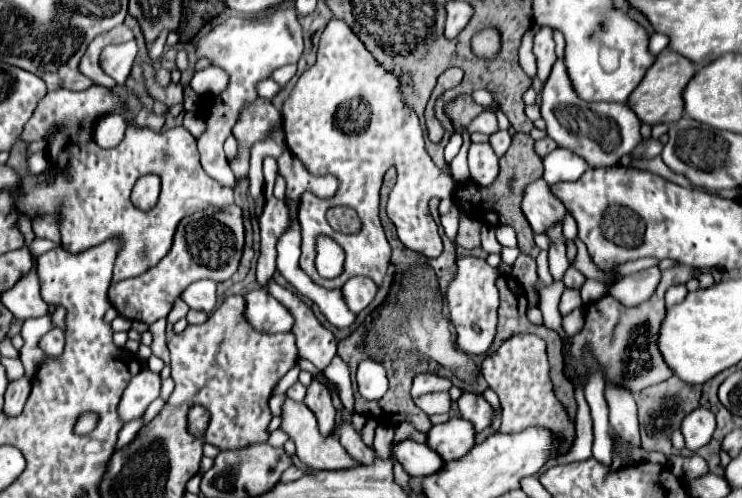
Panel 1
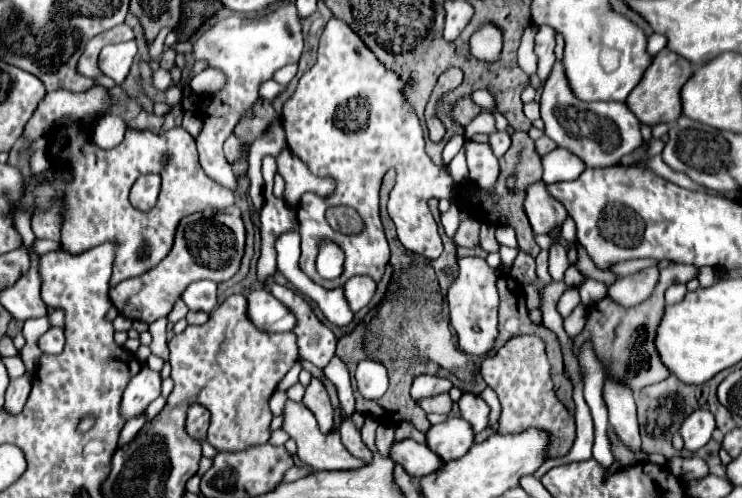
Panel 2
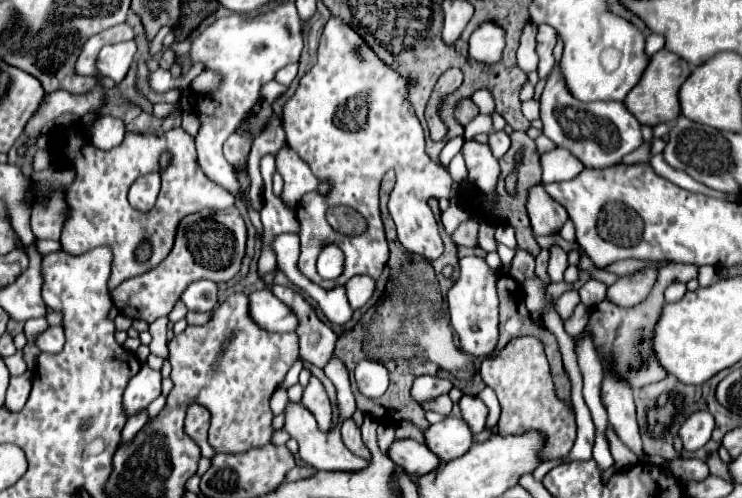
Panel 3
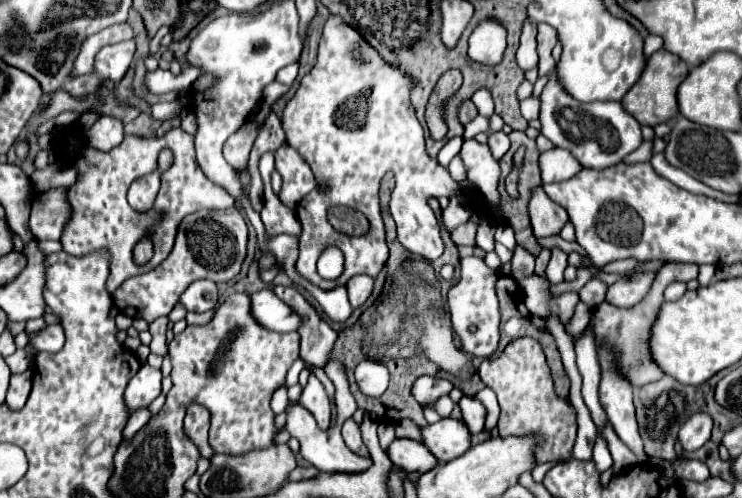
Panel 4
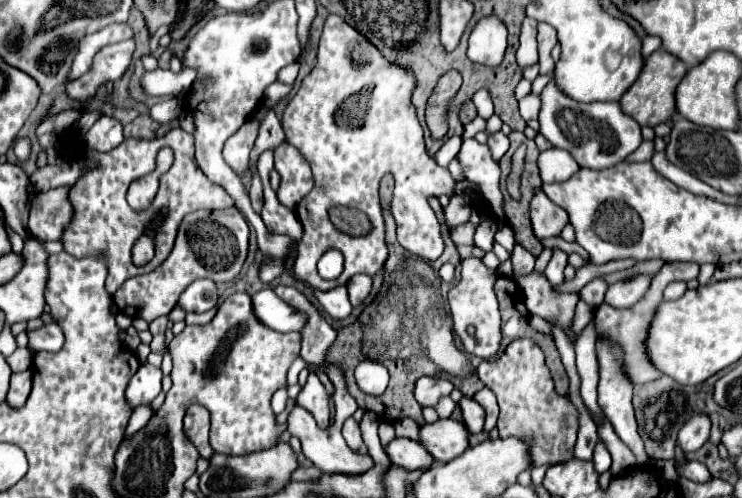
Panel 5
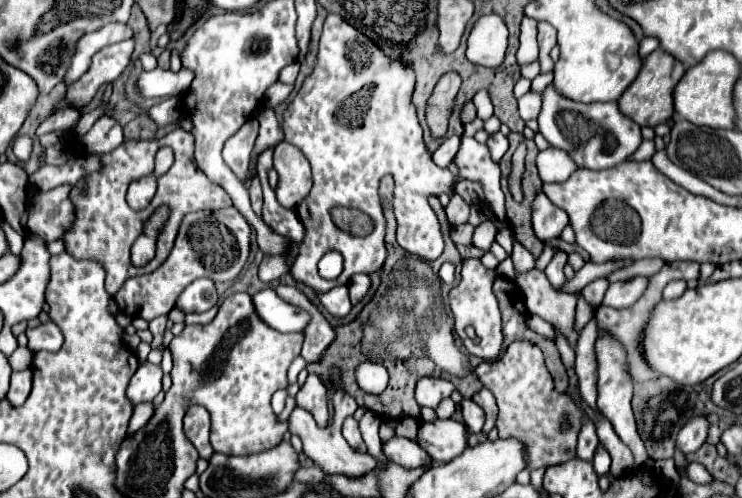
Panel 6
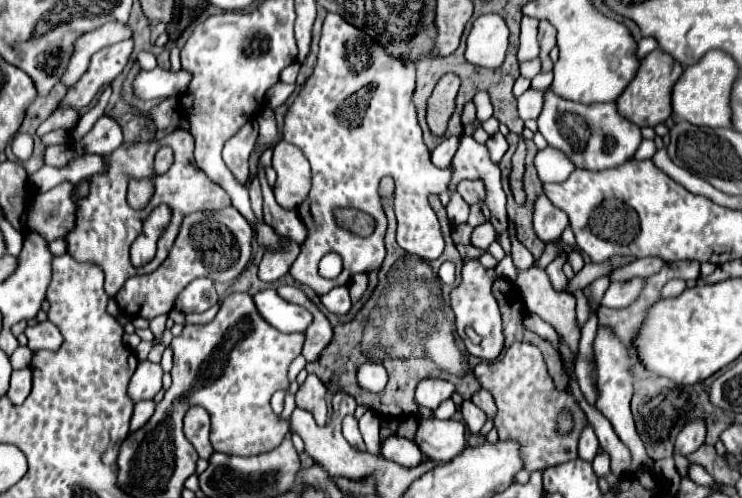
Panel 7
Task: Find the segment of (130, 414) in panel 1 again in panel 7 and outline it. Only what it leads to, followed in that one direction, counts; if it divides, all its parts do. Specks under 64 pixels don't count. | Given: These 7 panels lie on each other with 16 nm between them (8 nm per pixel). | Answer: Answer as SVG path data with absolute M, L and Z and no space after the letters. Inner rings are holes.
M140 360L138 368L130 380L128 394L134 402L152 400L156 392L162 388L162 368L150 360Z

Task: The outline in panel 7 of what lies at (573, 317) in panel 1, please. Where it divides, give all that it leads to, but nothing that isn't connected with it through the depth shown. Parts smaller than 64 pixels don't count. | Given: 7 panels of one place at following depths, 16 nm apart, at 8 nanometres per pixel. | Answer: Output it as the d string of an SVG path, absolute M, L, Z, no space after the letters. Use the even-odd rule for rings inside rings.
M582 289L576 290L573 294L576 298L576 317L578 326L579 328L582 328L584 322L588 320L588 316L590 316L590 310Z

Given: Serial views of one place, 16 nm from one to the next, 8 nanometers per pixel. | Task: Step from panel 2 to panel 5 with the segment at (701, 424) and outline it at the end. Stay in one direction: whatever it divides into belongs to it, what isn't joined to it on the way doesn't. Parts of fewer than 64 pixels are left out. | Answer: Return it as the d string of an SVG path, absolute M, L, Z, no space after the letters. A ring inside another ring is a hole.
M692 416L680 430L676 444L682 448L682 452L696 452L710 434L710 422L708 416Z

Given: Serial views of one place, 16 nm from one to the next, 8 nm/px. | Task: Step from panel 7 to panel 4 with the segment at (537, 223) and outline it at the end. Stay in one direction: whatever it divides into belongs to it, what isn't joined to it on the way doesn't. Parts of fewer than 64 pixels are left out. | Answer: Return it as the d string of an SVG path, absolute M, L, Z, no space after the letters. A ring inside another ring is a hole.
M536 188L536 192L532 192L528 210L530 210L531 226L536 238L560 234L560 230L568 222L568 214L564 212L564 208L552 202L548 194L542 192L542 188Z

